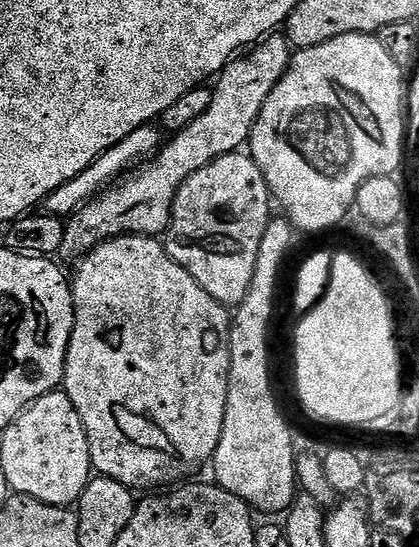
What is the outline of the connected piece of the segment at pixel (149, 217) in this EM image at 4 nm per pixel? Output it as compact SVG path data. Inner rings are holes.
M274 33L245 54L230 61L225 70L216 76L217 87L212 88L211 106L203 117L187 125L187 129L176 132L170 143L168 140L156 155L137 169L142 171L134 170L126 174L120 181L106 187L96 199L86 203L80 211L68 216L60 258L80 261L99 244L119 235L160 236L168 228L169 218L173 216L173 202L183 181L211 161L240 152L248 144L255 121L267 97L271 97L271 89L275 89L283 73L287 73L294 52L284 34Z

